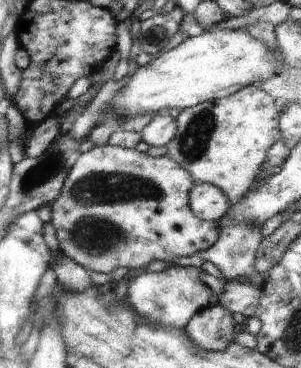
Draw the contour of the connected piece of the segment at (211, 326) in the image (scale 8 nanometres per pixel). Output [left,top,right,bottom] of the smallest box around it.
[185,303,236,351]

